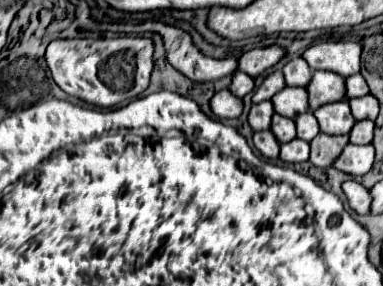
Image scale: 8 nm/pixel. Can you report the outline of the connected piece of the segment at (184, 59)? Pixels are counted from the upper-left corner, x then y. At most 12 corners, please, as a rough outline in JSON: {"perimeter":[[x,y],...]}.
{"perimeter":[[156,21],[168,61],[192,81],[238,71],[236,57],[206,57],[176,25]]}

